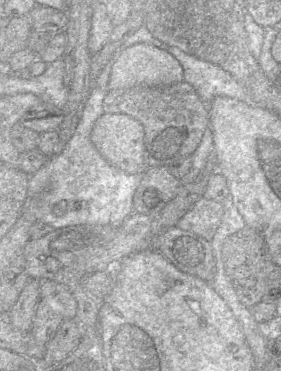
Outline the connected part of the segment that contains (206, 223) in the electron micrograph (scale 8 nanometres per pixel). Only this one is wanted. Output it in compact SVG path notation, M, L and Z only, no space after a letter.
M201 197L178 220L176 226L210 242L220 223L222 214L221 202Z

